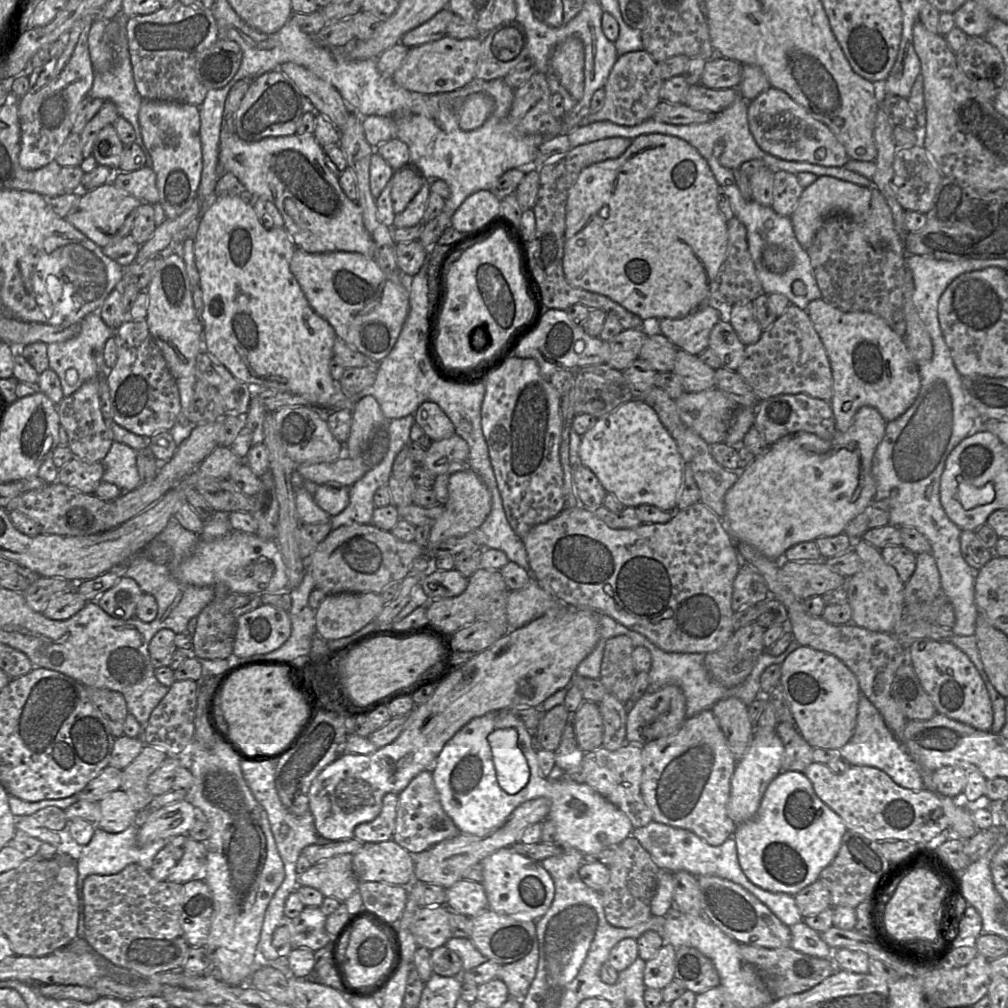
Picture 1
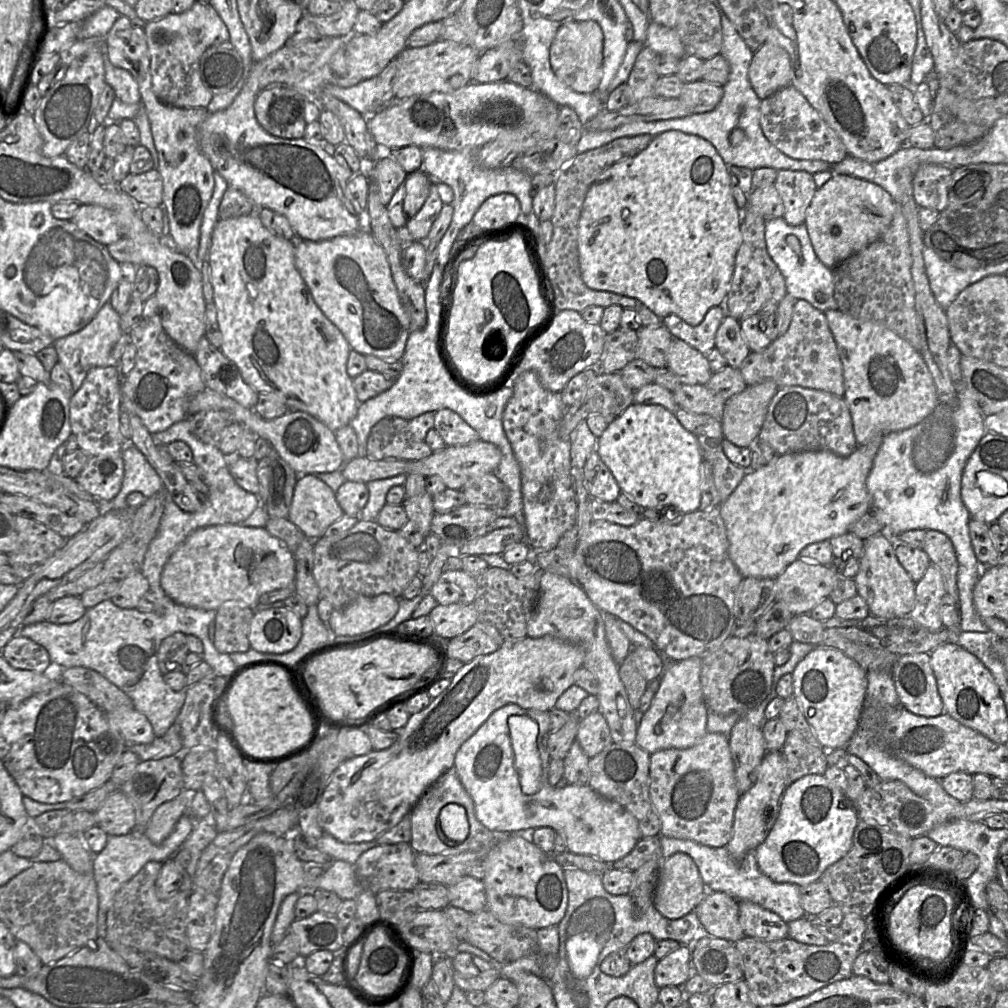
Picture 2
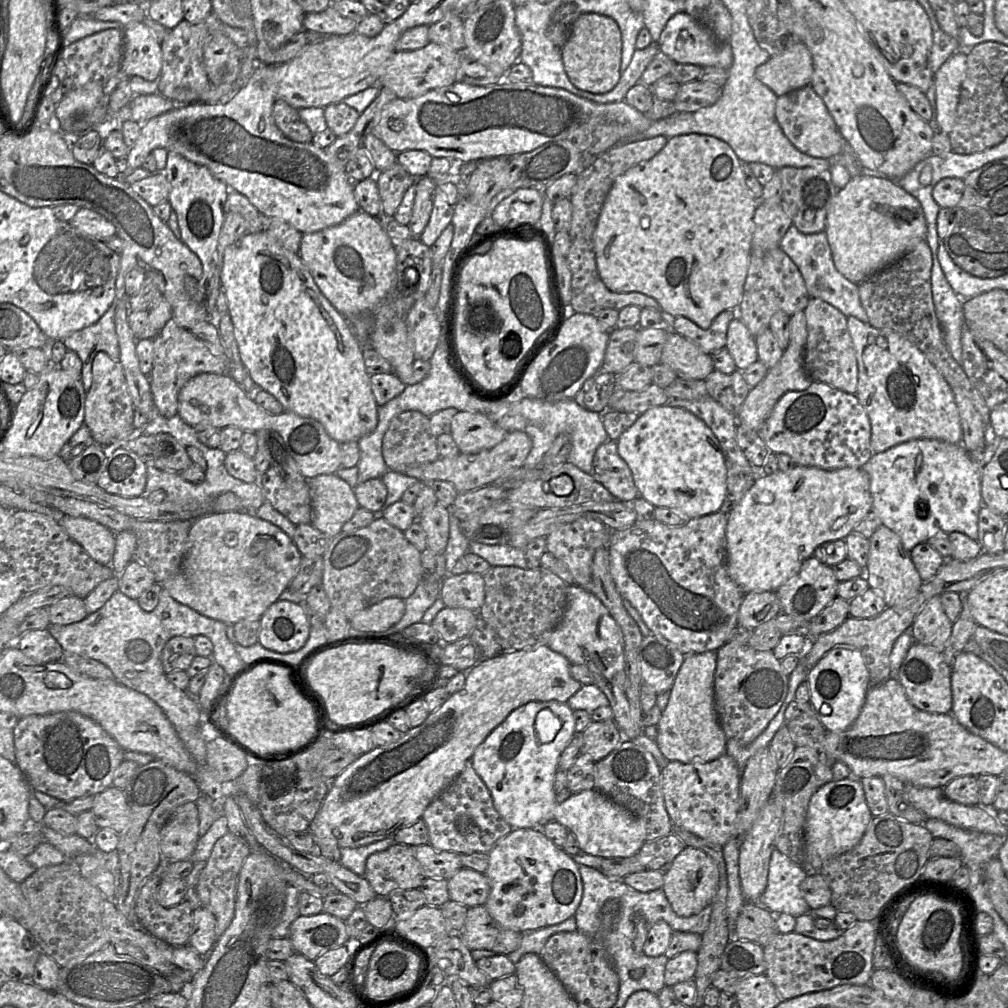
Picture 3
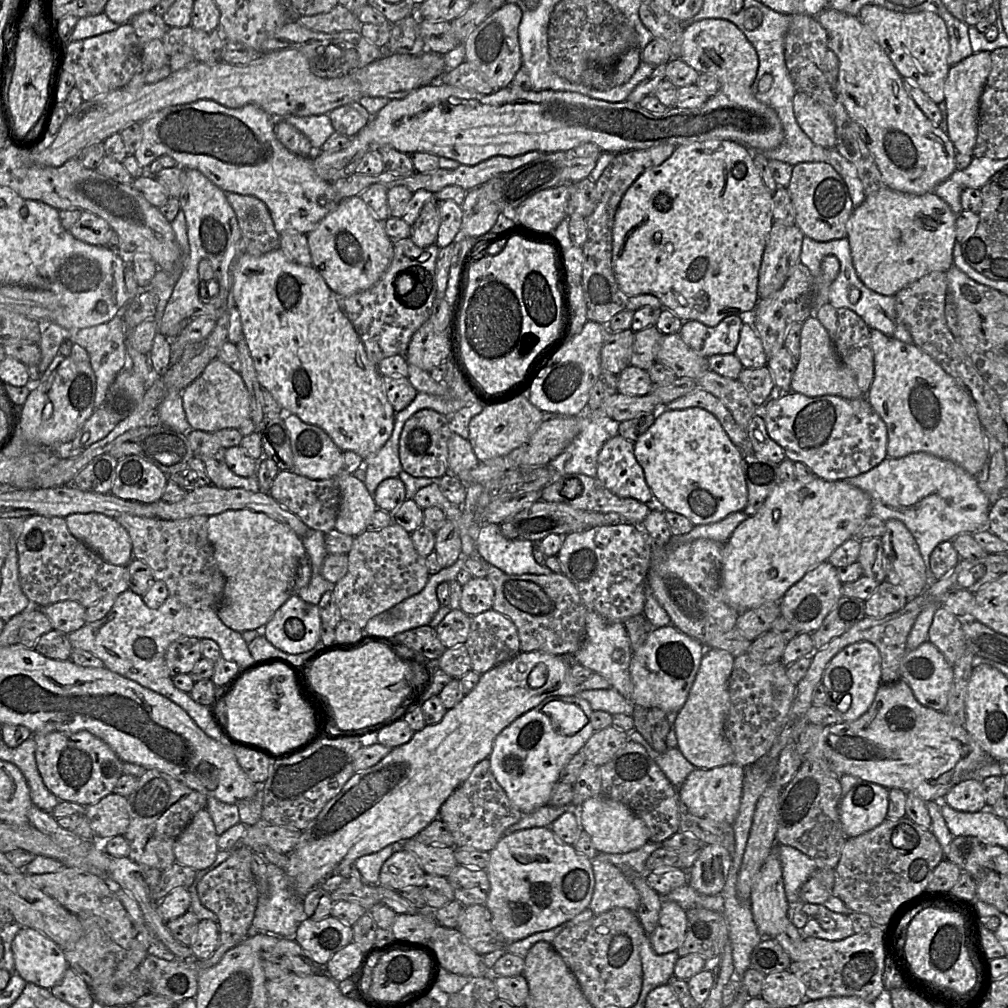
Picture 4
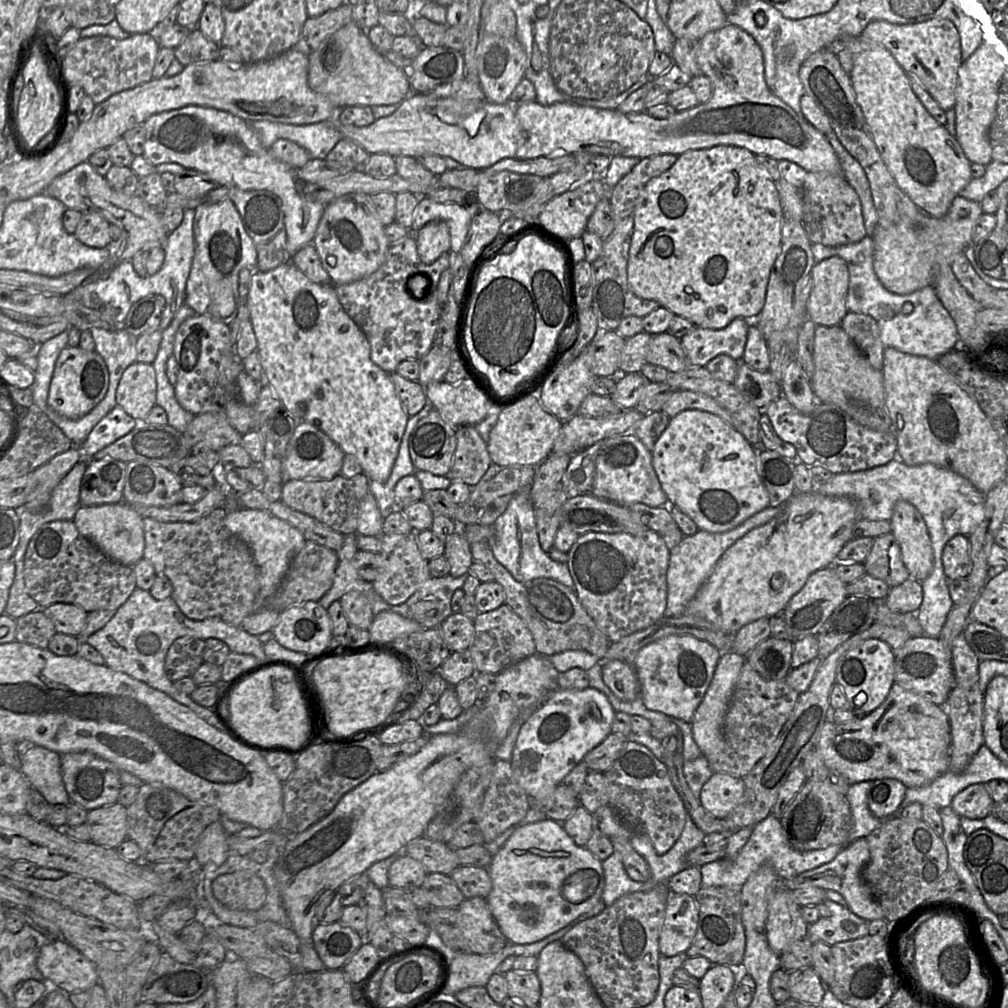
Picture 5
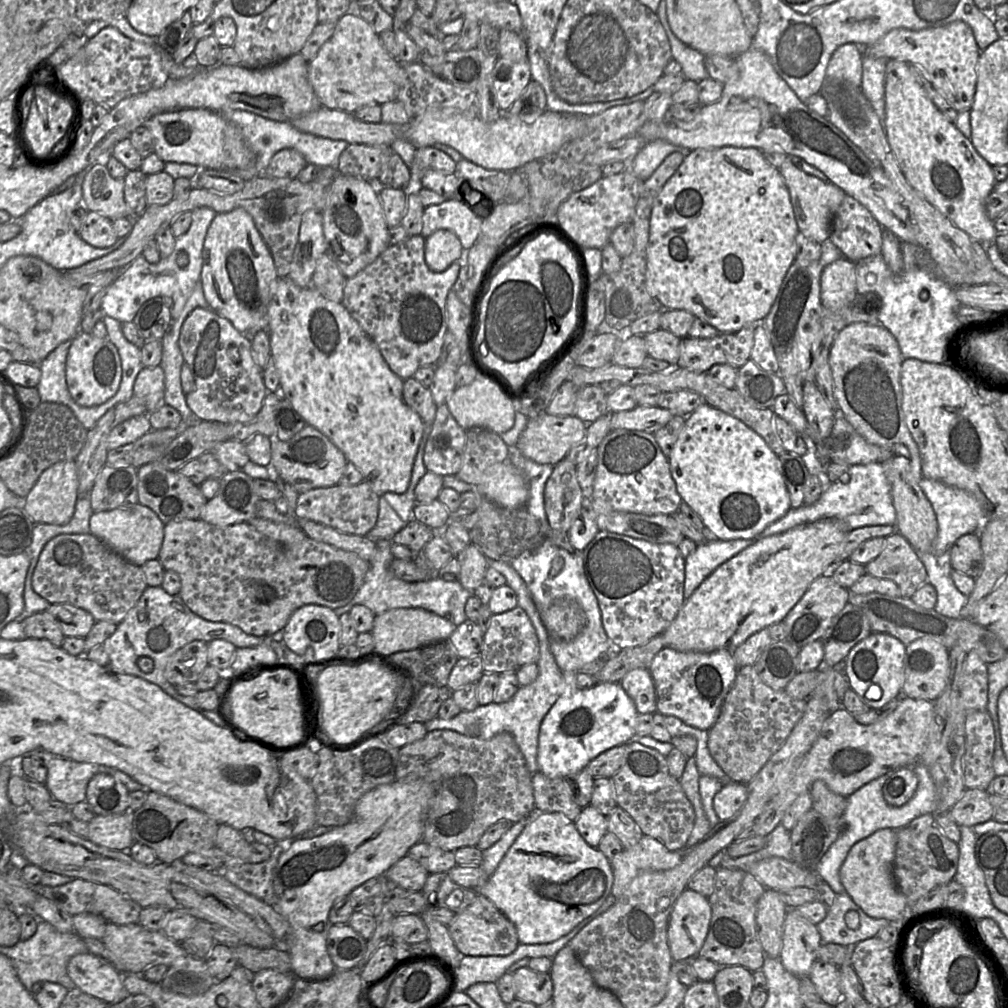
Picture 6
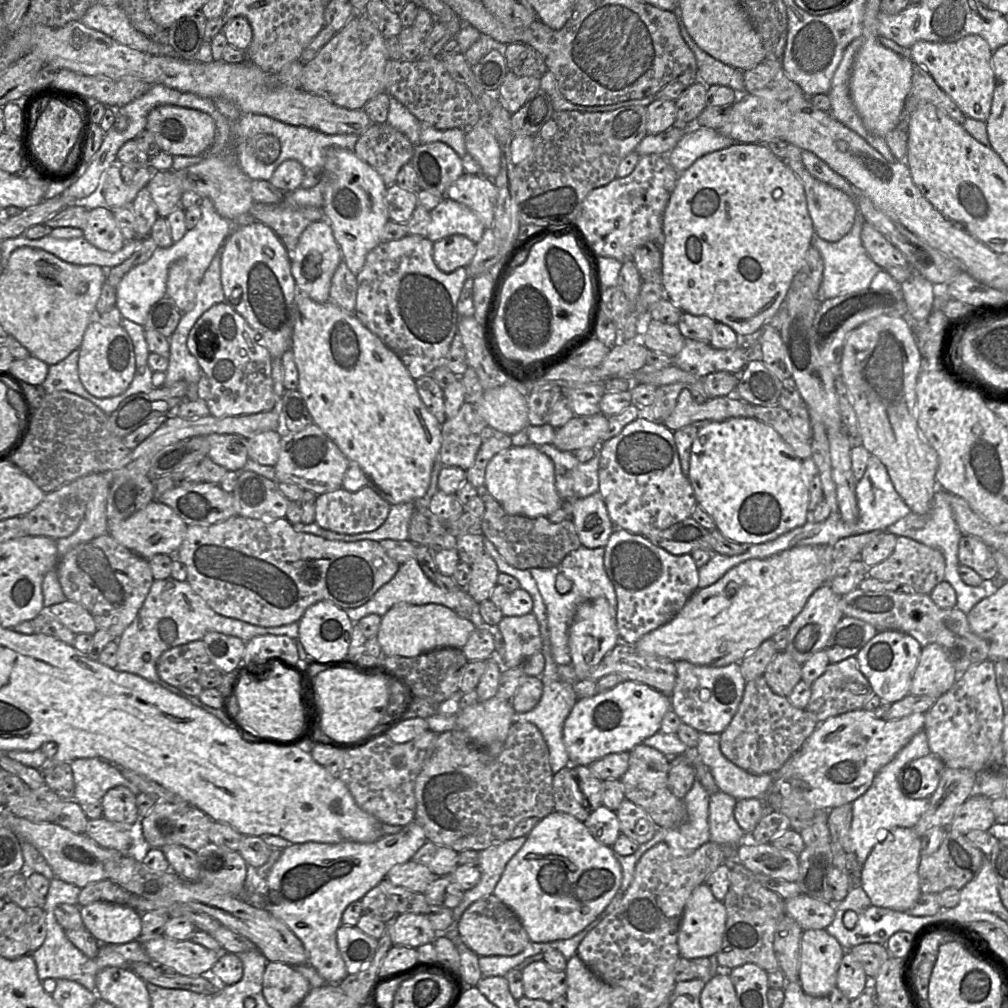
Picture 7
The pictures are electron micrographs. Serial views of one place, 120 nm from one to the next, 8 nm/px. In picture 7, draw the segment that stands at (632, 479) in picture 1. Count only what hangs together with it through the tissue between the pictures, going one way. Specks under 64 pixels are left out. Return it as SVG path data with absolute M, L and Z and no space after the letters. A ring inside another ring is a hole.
M734 417L720 422L710 422L697 427L698 433L691 446L689 472L687 478L691 483L694 495L699 505L715 522L717 530L727 539L738 544L761 544L773 541L779 536L809 522L809 489L801 478L802 460L796 455L791 446L770 425L755 418Z

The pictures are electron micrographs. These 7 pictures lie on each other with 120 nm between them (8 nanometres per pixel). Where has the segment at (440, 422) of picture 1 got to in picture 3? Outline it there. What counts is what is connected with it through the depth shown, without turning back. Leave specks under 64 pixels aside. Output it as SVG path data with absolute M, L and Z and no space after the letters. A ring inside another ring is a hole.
M459 411L452 418L449 434L461 453L476 454L499 444L508 432L482 413Z

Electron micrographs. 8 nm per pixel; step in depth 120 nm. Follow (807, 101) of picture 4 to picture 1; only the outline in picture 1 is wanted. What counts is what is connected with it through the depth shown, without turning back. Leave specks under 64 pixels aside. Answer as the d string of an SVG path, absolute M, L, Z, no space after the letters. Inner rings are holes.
M770 87L748 102L747 117L757 145L772 156L824 167L844 167L849 160L836 135L780 89Z

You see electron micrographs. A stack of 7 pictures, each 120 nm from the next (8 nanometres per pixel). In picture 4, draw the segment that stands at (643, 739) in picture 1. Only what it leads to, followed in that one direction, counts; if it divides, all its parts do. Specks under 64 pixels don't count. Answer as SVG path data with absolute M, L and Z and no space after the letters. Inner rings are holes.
M705 649L688 698L675 714L672 729L677 749L696 769L711 769L733 762L733 750L724 735L724 724L730 704L728 681L734 658L724 650Z

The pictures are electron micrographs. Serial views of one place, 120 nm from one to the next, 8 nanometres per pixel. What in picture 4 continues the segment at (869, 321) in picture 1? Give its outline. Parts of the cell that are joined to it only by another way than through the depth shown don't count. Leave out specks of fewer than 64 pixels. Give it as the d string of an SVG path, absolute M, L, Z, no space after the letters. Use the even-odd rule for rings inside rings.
M871 329L874 354L874 379L865 395L871 407L887 427L887 456L902 458L912 453L924 452L948 460L976 477L987 457L987 440L977 409L965 391L925 351L913 343L905 343Z

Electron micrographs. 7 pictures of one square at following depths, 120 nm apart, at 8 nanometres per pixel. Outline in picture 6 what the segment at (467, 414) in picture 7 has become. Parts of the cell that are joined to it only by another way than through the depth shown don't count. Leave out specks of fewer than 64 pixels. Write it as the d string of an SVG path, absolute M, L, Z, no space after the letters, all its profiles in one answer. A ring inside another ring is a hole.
M446 405L437 406L433 424L427 428L423 462L429 472L456 476L462 465L466 431Z

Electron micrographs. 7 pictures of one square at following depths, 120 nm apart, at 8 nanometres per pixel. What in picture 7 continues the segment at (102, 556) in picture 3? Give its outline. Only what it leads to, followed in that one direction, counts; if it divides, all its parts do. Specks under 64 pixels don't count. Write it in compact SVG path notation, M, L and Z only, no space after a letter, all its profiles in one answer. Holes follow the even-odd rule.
M158 501L150 502L145 508L125 520L108 520L108 534L144 559L150 559L157 554L166 554L175 558L187 528L188 525L169 506Z

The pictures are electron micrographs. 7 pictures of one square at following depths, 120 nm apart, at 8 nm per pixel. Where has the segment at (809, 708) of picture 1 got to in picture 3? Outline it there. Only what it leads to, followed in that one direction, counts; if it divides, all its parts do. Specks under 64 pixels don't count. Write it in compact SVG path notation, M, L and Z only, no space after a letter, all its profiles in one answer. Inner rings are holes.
M835 647L807 672L809 704L827 732L849 728L859 716L870 688L870 677L862 653L855 648Z

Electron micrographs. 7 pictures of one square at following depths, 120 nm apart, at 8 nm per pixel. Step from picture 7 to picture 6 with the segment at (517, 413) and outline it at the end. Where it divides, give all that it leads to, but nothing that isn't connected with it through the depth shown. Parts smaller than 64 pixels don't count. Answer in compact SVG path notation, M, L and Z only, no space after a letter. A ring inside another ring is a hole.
M476 372L477 377L474 381L468 385L456 387L445 405L464 430L480 428L501 435L513 427L520 398L512 397L497 382Z

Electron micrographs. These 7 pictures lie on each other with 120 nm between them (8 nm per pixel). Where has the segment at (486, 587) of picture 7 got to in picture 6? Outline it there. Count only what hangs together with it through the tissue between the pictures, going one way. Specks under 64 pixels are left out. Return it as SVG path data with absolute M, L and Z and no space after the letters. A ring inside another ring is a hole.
M473 543L454 556L460 565L458 582L471 594L484 581L487 558Z

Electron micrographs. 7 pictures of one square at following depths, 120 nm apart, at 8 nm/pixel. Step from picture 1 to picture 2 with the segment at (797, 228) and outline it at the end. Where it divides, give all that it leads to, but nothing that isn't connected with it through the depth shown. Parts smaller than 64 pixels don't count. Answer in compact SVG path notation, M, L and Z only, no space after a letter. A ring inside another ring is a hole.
M834 174L816 190L806 210L804 225L818 259L834 269L877 240L890 226L895 211L894 199L879 185L846 174Z

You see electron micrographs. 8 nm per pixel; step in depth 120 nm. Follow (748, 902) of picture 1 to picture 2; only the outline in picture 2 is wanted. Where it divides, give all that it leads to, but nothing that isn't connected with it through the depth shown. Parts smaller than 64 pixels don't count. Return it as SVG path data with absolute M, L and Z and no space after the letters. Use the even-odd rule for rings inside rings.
M738 900L739 920L746 937L776 941L788 937L788 923L755 903Z

